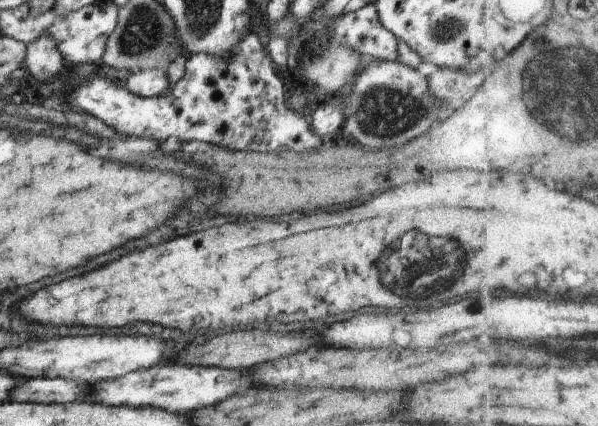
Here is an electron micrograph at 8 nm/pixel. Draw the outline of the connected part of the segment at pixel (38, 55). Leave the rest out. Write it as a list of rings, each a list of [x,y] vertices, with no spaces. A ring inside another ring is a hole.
[[[41,36],[25,45],[23,66],[37,82],[49,84],[58,76],[62,68],[62,57],[52,37]]]

